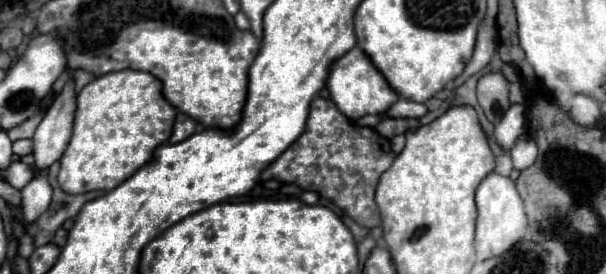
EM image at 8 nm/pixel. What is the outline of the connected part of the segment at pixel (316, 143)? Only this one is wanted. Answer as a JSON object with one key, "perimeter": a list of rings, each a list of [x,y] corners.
{"perimeter":[[[316,97],[306,121],[306,131],[276,159],[272,167],[262,173],[262,179],[278,179],[296,183],[308,191],[318,191],[322,197],[334,201],[334,205],[338,205],[358,225],[372,229],[380,225],[374,191],[380,175],[394,159],[396,155],[392,153],[388,139],[378,135],[374,129],[370,137],[370,127],[354,127],[354,123],[346,119],[332,101]]]}

